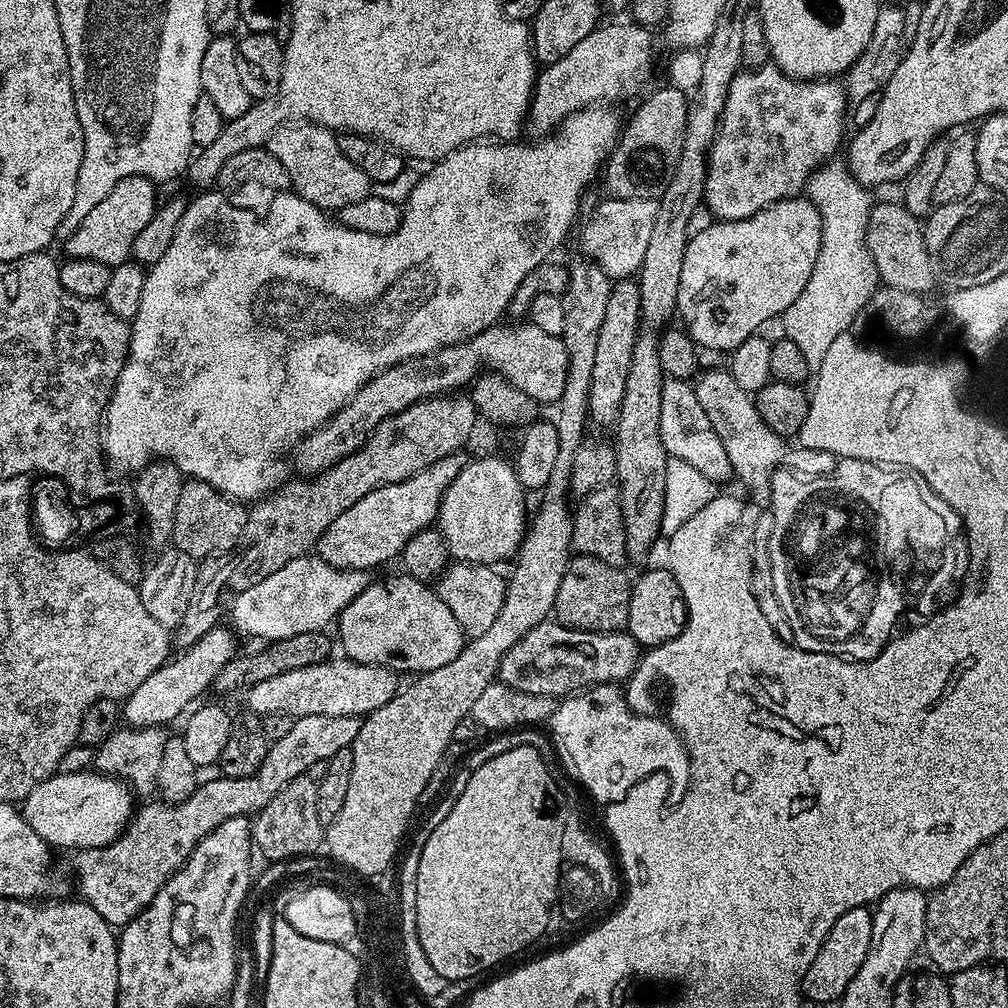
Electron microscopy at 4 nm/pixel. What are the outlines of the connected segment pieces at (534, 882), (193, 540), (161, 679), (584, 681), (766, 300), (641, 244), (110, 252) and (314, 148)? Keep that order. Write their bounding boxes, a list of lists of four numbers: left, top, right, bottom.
[[416,744,568,982],[171,479,249,562],[123,624,237,728],[499,622,642,698],[678,195,826,353],[580,200,658,278],[67,176,158,266],[266,122,370,210]]

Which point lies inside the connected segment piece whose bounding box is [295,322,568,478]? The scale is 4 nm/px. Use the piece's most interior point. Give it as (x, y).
(535, 362)

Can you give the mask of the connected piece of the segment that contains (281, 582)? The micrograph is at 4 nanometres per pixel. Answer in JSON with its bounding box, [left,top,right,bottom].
[230,554,368,642]

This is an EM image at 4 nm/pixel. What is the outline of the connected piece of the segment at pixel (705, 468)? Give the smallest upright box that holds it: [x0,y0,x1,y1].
[660,379,733,486]

